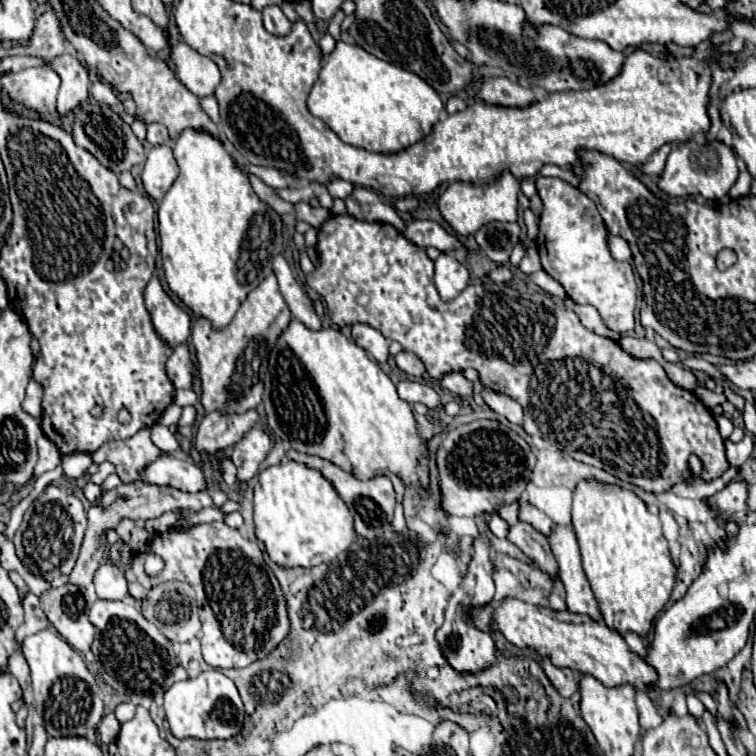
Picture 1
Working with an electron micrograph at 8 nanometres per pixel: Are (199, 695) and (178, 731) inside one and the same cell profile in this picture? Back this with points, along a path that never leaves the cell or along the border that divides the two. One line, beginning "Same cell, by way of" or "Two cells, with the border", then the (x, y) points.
Same cell, by way of (187, 719)

